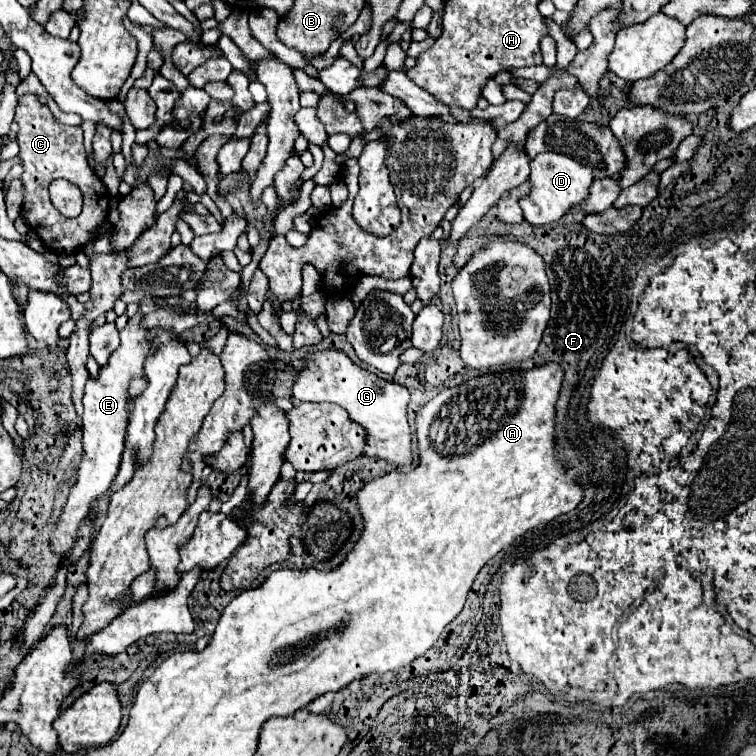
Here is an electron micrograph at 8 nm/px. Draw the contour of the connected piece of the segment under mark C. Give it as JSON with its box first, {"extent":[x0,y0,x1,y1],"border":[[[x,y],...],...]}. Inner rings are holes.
{"extent":[16,94,110,254],"border":[[[26,94],[18,100],[16,122],[20,124],[20,132],[16,140],[20,144],[20,158],[24,166],[22,182],[26,188],[22,216],[28,222],[28,226],[40,234],[40,238],[46,242],[46,246],[52,252],[72,254],[82,244],[90,242],[90,232],[96,230],[96,226],[108,218],[108,208],[110,208],[110,196],[104,182],[88,166],[82,128],[64,126],[62,122],[58,122],[54,114],[48,110],[48,106],[42,106],[34,94]],[[56,178],[66,178],[82,190],[84,210],[78,218],[66,218],[52,206],[48,196],[48,186]]]}

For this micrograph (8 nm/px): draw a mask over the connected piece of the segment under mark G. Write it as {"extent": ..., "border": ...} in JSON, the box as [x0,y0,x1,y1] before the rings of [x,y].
{"extent":[294,350,412,466],"border":[[[340,350],[308,352],[304,364],[306,368],[298,374],[298,380],[294,384],[296,402],[334,402],[342,406],[354,422],[368,430],[364,454],[378,456],[398,466],[408,466],[412,462],[412,434],[406,416],[410,392],[404,386],[396,382],[386,382],[376,374],[356,366]]]}

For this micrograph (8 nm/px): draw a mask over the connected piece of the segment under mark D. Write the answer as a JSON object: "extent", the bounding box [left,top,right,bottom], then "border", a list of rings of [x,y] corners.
{"extent":[520,152,594,226],"border":[[[540,152],[530,162],[530,168],[532,168],[532,174],[530,174],[532,192],[524,200],[520,200],[520,208],[524,210],[526,222],[530,222],[534,226],[554,224],[562,216],[572,212],[572,208],[576,204],[586,200],[586,196],[590,194],[590,184],[594,182],[590,168],[586,168],[584,164],[578,164],[574,158],[562,156],[558,152]]]}

